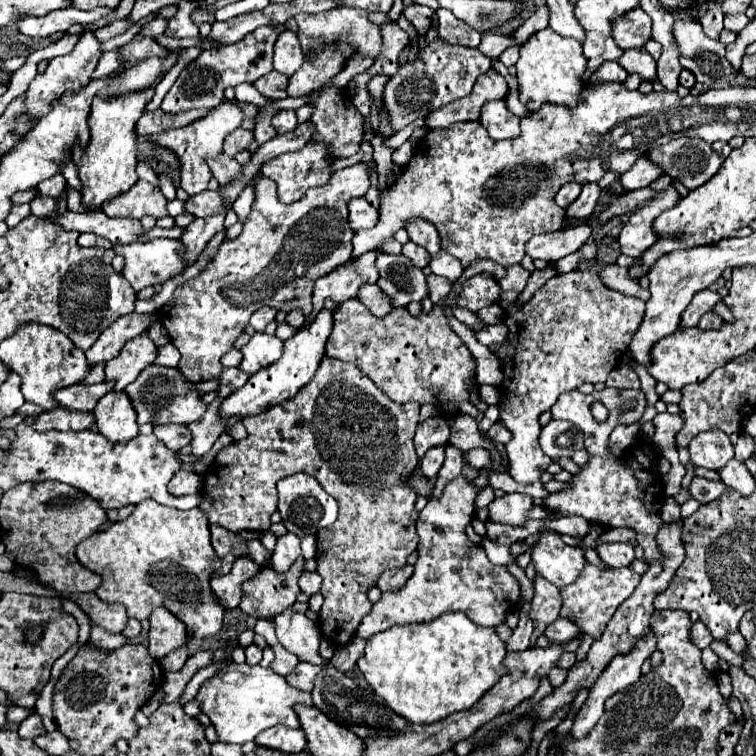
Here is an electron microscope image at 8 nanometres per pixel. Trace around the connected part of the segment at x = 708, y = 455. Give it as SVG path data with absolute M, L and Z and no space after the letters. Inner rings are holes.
M706 430L692 438L690 442L690 460L696 466L720 470L735 456L730 438L722 430Z

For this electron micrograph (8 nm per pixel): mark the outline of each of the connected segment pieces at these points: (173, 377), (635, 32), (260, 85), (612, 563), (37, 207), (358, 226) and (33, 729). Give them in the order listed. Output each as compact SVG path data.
M148 366L140 372L140 376L126 386L126 392L136 408L138 424L190 424L204 414L206 404L200 400L200 392L194 388L192 382L188 382L176 368L164 368L164 366Z
M628 12L624 18L618 18L612 28L614 40L622 50L636 46L640 48L650 40L652 22L646 12Z
M270 72L268 76L260 78L258 82L254 82L256 90L266 96L266 98L272 98L272 100L278 100L278 98L286 98L286 84L288 84L288 76L280 74L280 72Z
M630 542L618 544L602 544L596 548L600 560L610 568L624 568L634 562L634 548Z
M36 196L36 198L32 200L32 214L36 214L36 216L46 218L46 216L54 214L56 208L58 208L58 204L56 204L56 200L50 198L50 196Z
M354 198L352 202L348 202L348 210L350 210L348 222L354 232L372 228L378 222L378 210L372 204L368 204L364 198Z
M32 714L30 718L26 718L22 724L20 724L20 728L18 728L18 734L20 736L24 736L24 738L30 738L30 740L34 740L36 736L40 736L40 734L44 734L46 730L42 728L42 718L40 718L40 714Z

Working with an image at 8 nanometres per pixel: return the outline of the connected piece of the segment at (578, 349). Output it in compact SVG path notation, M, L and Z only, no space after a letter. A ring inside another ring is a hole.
M520 264L508 266L506 276L496 280L500 286L500 302L498 306L504 310L502 322L508 328L508 336L504 344L492 344L488 346L490 352L500 358L504 380L498 386L500 390L500 422L512 432L512 440L506 444L506 454L510 462L510 476L520 484L532 484L538 482L542 472L550 466L550 458L540 450L538 436L540 436L540 414L550 410L558 396L566 390L578 388L584 382L596 384L606 382L608 374L618 366L618 352L628 350L628 342L632 340L632 334L638 330L640 322L644 320L646 304L638 298L624 296L616 290L610 290L600 280L600 266L594 264L588 270L574 270L568 274L556 274L550 278L532 298L518 306L518 296L524 292L528 280L528 270L524 270Z

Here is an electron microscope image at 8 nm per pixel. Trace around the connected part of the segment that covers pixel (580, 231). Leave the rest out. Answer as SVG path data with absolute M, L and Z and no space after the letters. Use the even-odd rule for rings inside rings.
M576 226L568 230L558 230L550 234L532 236L526 244L526 254L530 258L542 258L546 262L556 262L572 252L576 252L590 236L590 226Z

